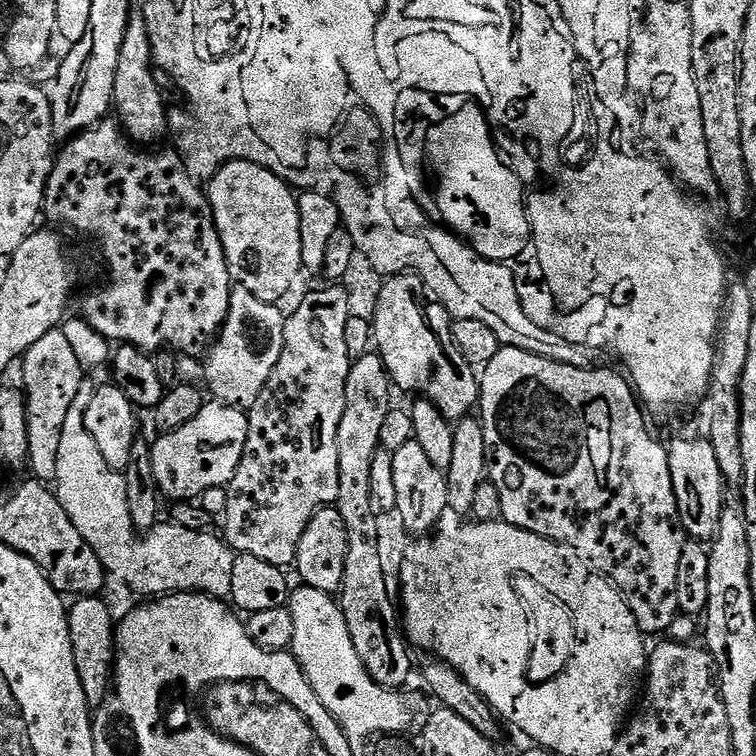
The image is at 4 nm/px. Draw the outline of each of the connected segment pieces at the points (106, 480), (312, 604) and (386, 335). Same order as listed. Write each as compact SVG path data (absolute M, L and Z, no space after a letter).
M84 386L66 415L54 481L56 497L60 499L62 510L70 514L70 522L78 526L78 534L82 534L90 550L98 554L109 577L117 576L122 583L141 592L144 598L159 598L178 592L230 597L236 556L219 535L211 536L208 532L195 532L180 524L160 522L155 528L145 531L141 540L136 537L138 529L132 523L130 506L126 502L127 479L115 472L106 458L102 458L98 442L94 442L94 438L90 438L90 430L86 430L84 415L92 394L93 389Z
M307 586L291 589L286 610L292 616L291 653L306 674L314 694L330 710L341 730L348 735L353 746L361 746L371 736L383 737L385 734L400 734L411 722L408 704L395 691L382 687L370 678L354 642L350 638L350 626L346 626L344 611L329 593L314 590Z
M401 274L385 279L378 298L376 317L370 327L376 331L376 348L391 383L404 392L414 393L417 397L430 401L449 422L463 420L477 407L480 398L480 381L477 369L466 362L452 337L453 317L448 315L445 305L433 298L424 281L415 274Z

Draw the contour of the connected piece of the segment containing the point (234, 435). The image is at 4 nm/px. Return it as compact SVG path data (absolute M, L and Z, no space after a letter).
M208 402L186 426L182 426L176 432L161 435L159 438L161 440L157 444L151 445L157 489L167 499L169 496L172 500L195 501L200 493L211 488L223 488L231 484L236 477L236 471L244 457L244 447L248 441L248 413L245 409L234 405Z

